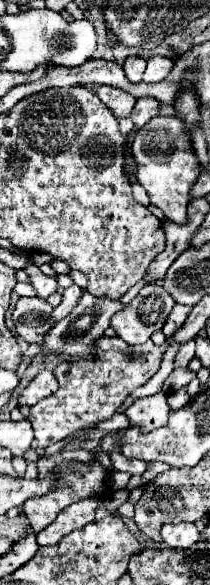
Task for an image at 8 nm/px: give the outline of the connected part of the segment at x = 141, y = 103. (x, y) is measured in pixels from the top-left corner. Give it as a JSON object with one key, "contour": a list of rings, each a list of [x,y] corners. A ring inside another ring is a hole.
{"contour":[[[138,98],[136,100],[136,106],[134,106],[132,114],[130,114],[134,126],[136,128],[142,128],[150,118],[158,116],[158,106],[160,104],[156,100],[152,100],[152,98]]]}

